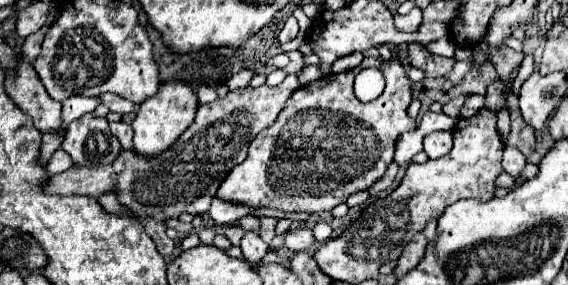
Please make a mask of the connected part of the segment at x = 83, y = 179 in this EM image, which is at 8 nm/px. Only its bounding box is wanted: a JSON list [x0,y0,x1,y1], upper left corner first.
[45,75,299,257]

